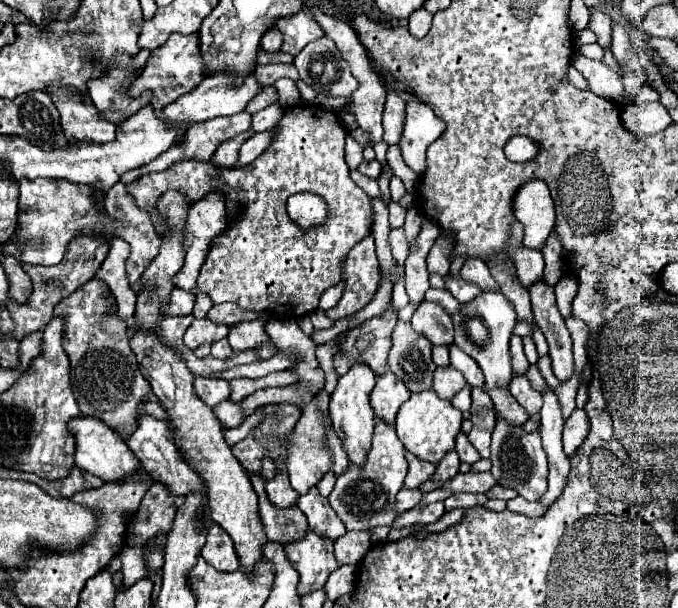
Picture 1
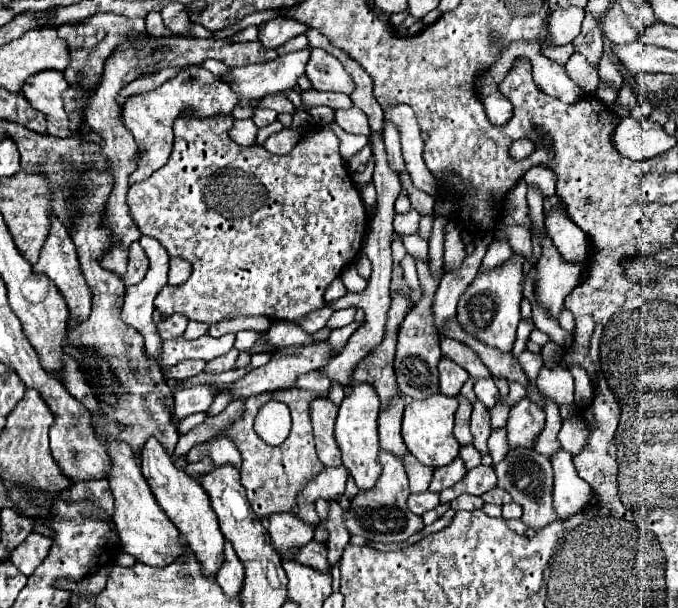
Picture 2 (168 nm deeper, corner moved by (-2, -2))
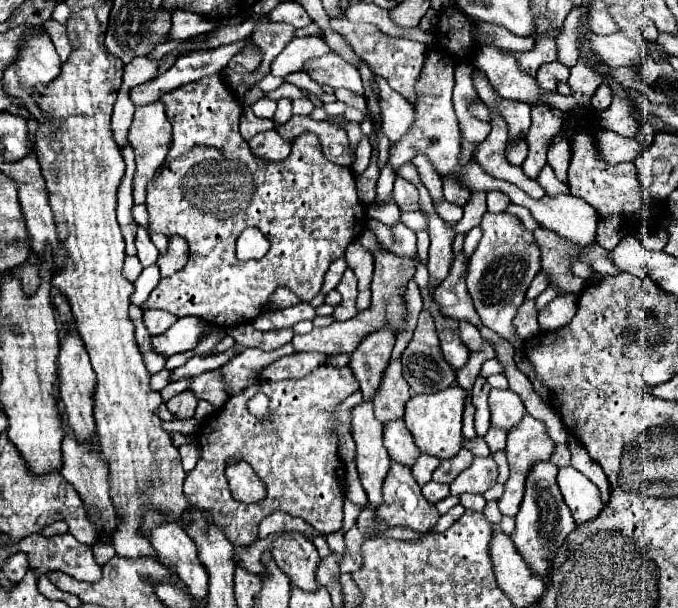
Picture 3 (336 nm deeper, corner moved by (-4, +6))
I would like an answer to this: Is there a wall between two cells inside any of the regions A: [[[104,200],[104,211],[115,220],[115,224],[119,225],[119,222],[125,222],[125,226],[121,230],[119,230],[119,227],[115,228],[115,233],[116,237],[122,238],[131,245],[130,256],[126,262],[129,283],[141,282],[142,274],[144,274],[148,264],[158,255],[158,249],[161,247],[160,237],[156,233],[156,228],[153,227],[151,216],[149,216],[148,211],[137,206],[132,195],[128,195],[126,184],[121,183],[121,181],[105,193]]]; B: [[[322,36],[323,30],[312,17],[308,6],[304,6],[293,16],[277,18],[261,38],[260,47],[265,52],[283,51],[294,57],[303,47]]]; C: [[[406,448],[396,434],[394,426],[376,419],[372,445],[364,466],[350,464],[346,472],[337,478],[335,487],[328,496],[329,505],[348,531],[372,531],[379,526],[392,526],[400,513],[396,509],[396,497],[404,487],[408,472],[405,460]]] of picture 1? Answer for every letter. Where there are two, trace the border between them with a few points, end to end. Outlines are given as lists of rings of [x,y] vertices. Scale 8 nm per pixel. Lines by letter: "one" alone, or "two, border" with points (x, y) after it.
A: one
B: two, border (273, 23), (283, 36), (280, 45), (281, 50)
C: one

